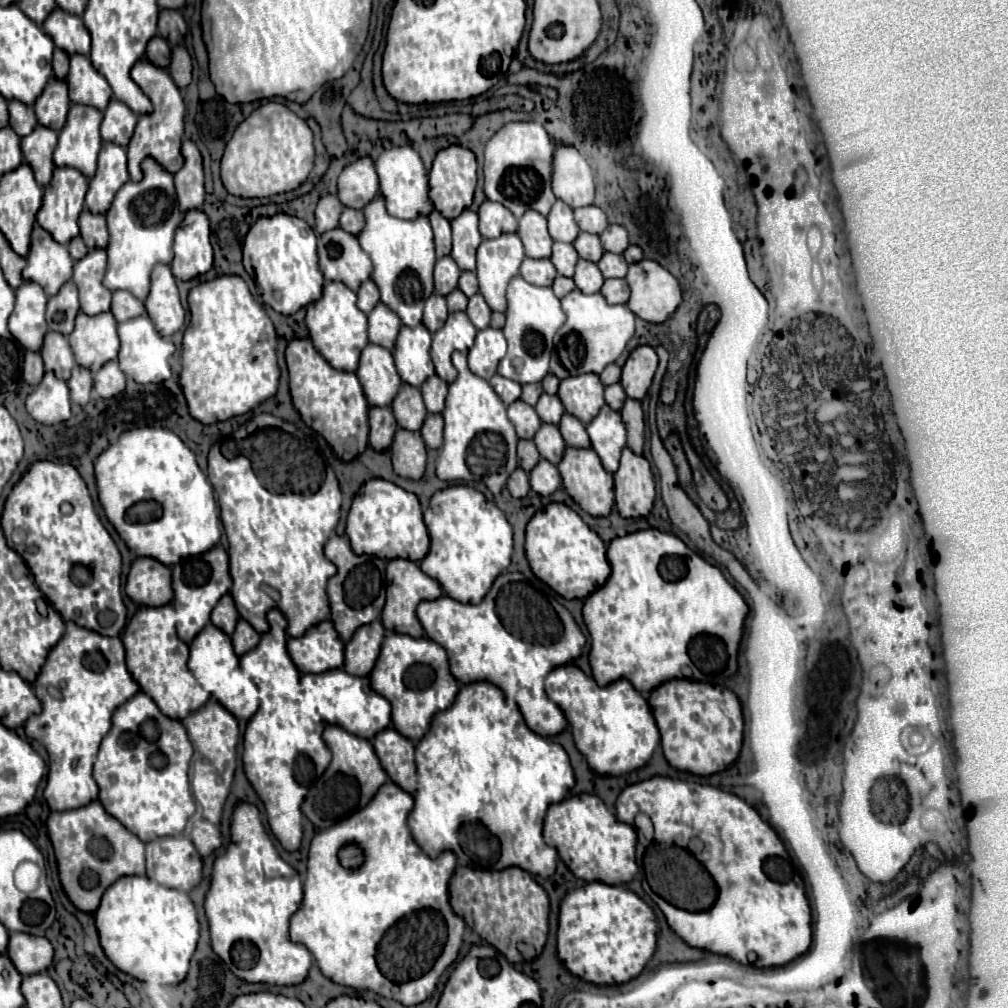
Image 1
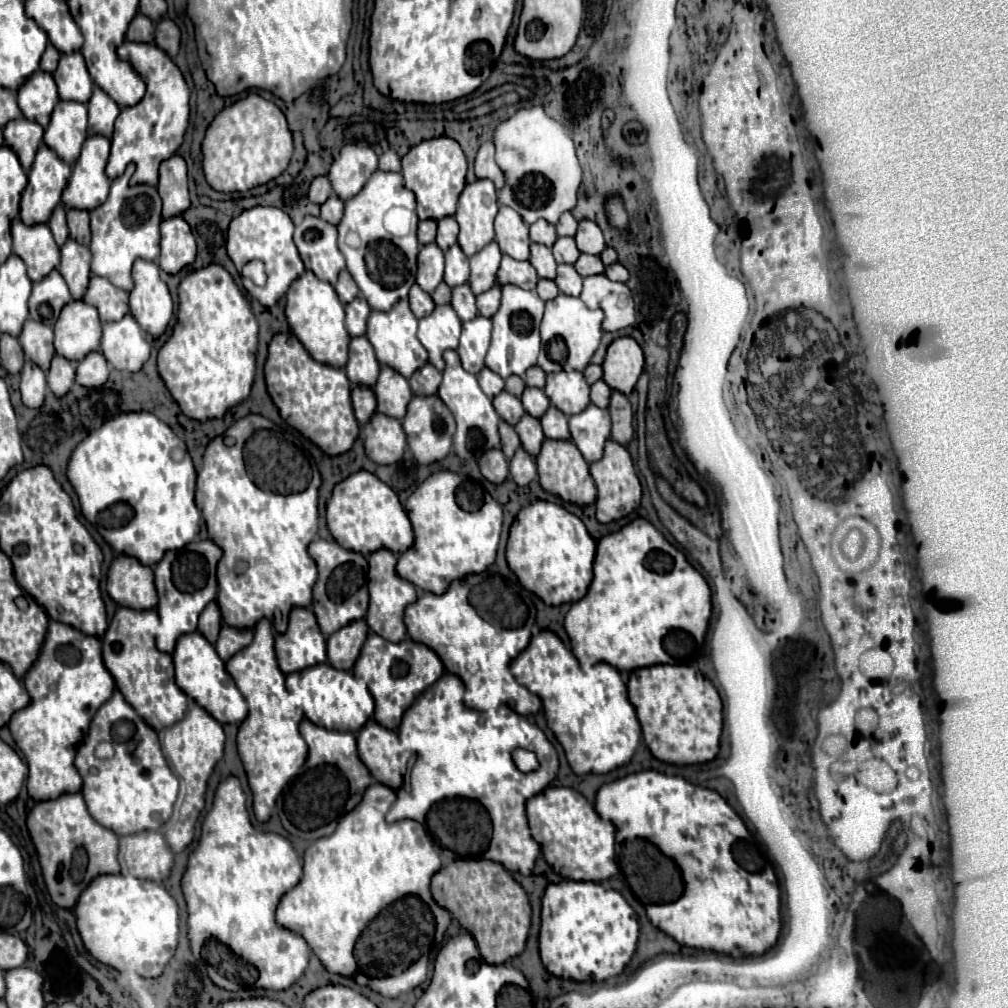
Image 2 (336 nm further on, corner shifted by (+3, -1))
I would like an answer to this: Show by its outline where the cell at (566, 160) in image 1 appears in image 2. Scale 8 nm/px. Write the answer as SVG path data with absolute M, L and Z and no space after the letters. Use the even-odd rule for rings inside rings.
M541 107L519 109L511 119L503 121L495 131L495 147L497 147L497 165L507 173L507 185L499 193L499 203L513 207L525 223L535 223L537 219L547 219L557 223L561 213L571 211L577 205L577 189L581 185L581 165L575 155L573 139L567 135L563 125L551 119Z

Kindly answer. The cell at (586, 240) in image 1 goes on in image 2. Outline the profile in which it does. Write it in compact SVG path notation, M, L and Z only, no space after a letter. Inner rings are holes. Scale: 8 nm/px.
M557 237L553 245L553 255L557 263L575 263L581 255L581 251L575 245L573 237Z

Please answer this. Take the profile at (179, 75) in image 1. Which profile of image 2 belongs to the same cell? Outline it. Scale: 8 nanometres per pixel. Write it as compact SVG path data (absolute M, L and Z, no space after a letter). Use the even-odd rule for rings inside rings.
M163 19L155 29L155 45L163 49L169 57L175 57L179 51L179 27L171 19Z

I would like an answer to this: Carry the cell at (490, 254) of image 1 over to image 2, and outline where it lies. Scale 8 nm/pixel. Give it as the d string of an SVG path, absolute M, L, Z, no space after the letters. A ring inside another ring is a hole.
M493 241L483 251L475 253L469 259L471 261L469 285L475 295L481 295L497 285L497 271L499 271L501 257L503 257L503 253L501 253L497 241Z

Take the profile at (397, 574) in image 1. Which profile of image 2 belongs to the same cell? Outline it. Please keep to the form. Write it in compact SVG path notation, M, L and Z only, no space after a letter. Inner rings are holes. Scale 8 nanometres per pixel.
M379 549L371 553L369 557L369 597L371 601L369 601L365 621L375 633L385 637L387 641L403 641L407 637L407 629L403 623L403 611L407 605L417 601L415 585L411 585L409 581L403 581L403 577L395 573L395 565L397 565L397 557L389 549Z

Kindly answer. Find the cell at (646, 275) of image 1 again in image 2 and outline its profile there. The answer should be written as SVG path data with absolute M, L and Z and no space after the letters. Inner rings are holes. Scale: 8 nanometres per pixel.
M613 263L605 269L605 275L611 279L611 281L621 281L621 283L627 283L629 281L629 271L621 265L621 263Z

